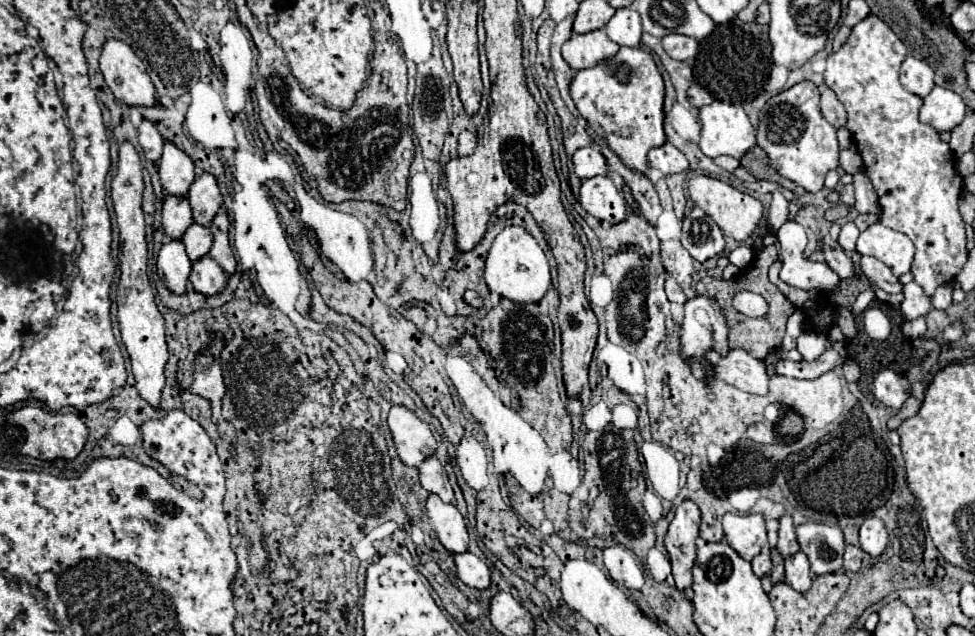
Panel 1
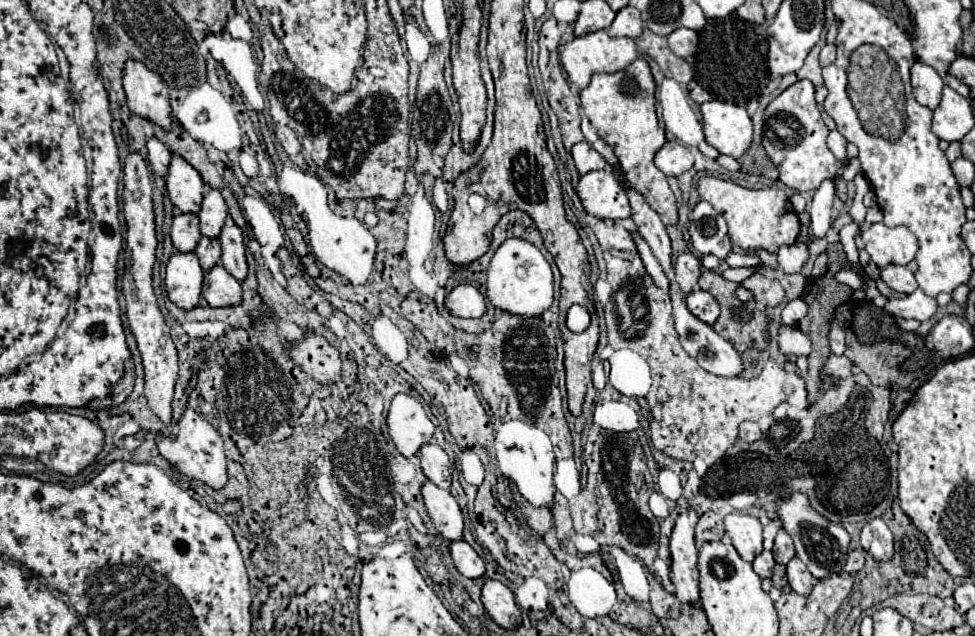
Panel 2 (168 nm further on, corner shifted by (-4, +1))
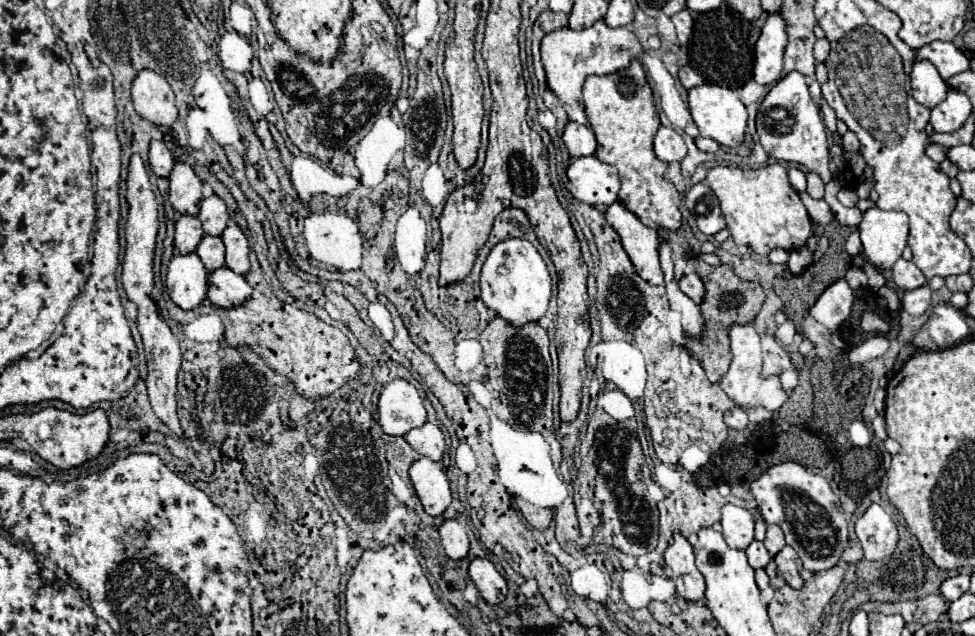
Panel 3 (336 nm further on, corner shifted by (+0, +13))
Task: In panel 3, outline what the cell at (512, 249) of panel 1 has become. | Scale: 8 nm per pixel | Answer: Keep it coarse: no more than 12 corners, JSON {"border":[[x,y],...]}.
{"border":[[508,238],[482,266],[486,308],[520,328],[550,302],[532,242]]}

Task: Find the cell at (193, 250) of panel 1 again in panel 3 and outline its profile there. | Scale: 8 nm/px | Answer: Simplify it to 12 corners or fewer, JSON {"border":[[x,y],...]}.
{"border":[[204,236],[196,254],[208,272],[224,266],[224,242]]}

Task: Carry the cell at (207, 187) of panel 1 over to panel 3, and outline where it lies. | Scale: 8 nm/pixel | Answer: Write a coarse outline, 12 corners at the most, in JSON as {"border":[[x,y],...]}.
{"border":[[216,194],[202,200],[198,218],[206,234],[222,236],[230,216]]}

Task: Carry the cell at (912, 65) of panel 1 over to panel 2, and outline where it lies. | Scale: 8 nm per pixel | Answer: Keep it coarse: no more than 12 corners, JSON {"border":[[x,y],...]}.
{"border":[[928,64],[910,68],[914,98],[934,110],[944,82]]}

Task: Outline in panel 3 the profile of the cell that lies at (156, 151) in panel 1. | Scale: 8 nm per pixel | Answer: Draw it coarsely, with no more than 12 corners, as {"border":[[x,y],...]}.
{"border":[[150,142],[150,168],[170,178],[174,156],[164,142]]}

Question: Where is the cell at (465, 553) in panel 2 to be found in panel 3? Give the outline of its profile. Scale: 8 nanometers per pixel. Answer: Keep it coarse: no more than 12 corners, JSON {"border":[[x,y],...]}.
{"border":[[444,520],[440,542],[452,560],[468,554],[470,542],[458,520]]}

